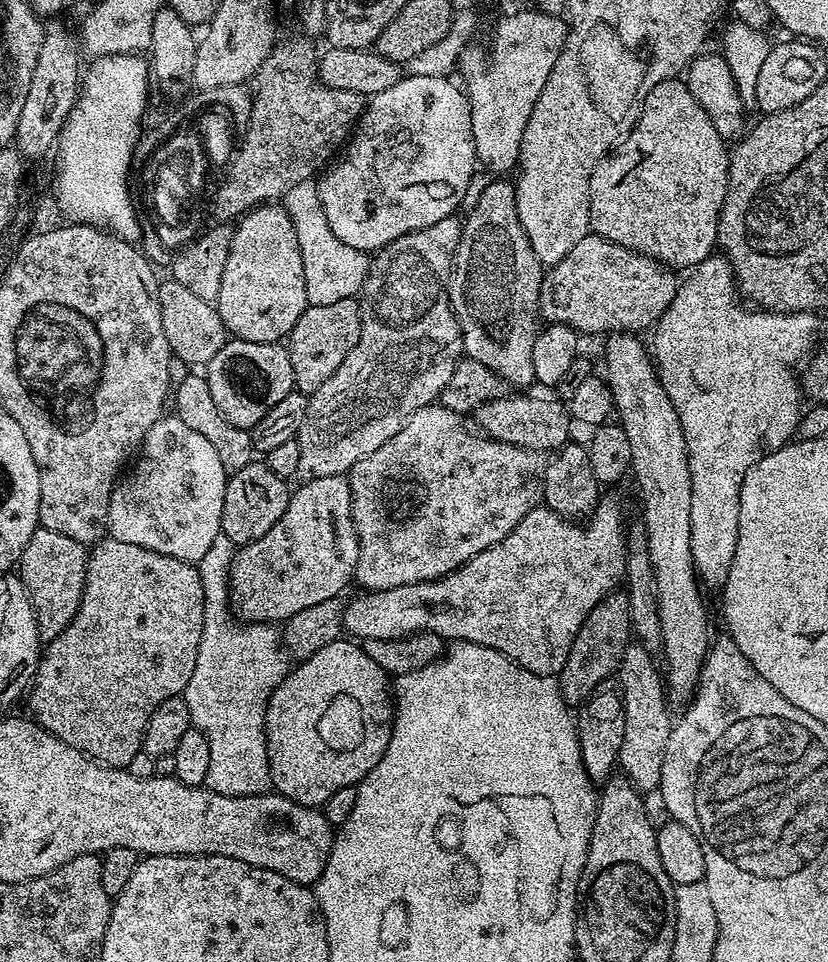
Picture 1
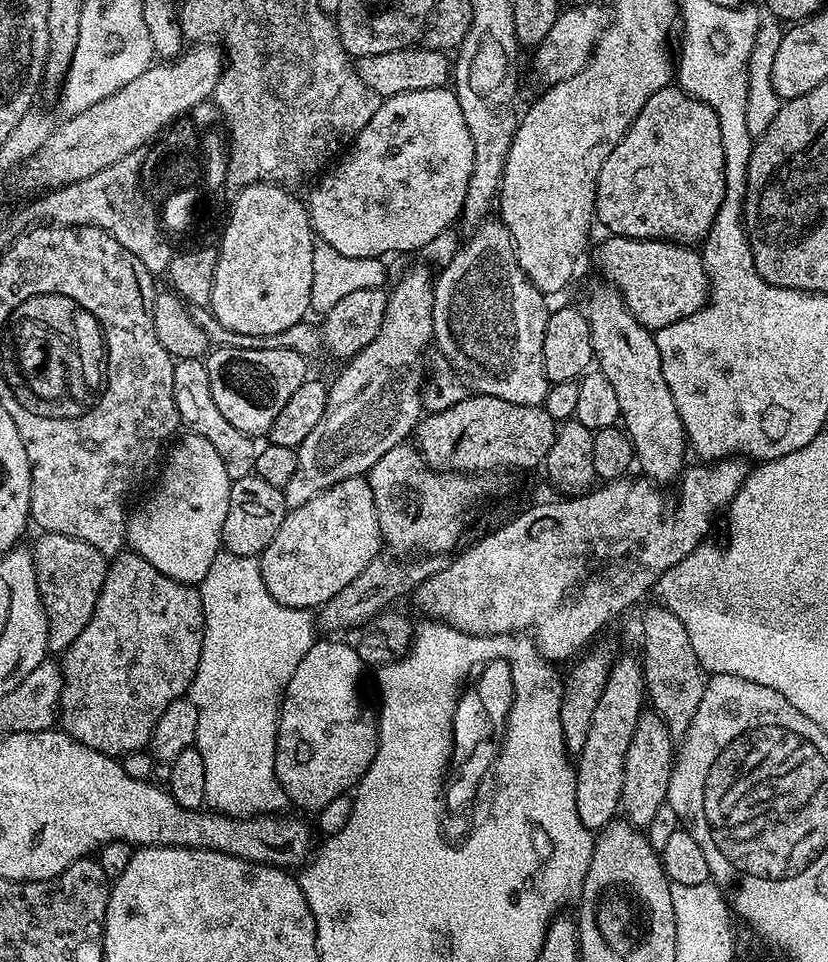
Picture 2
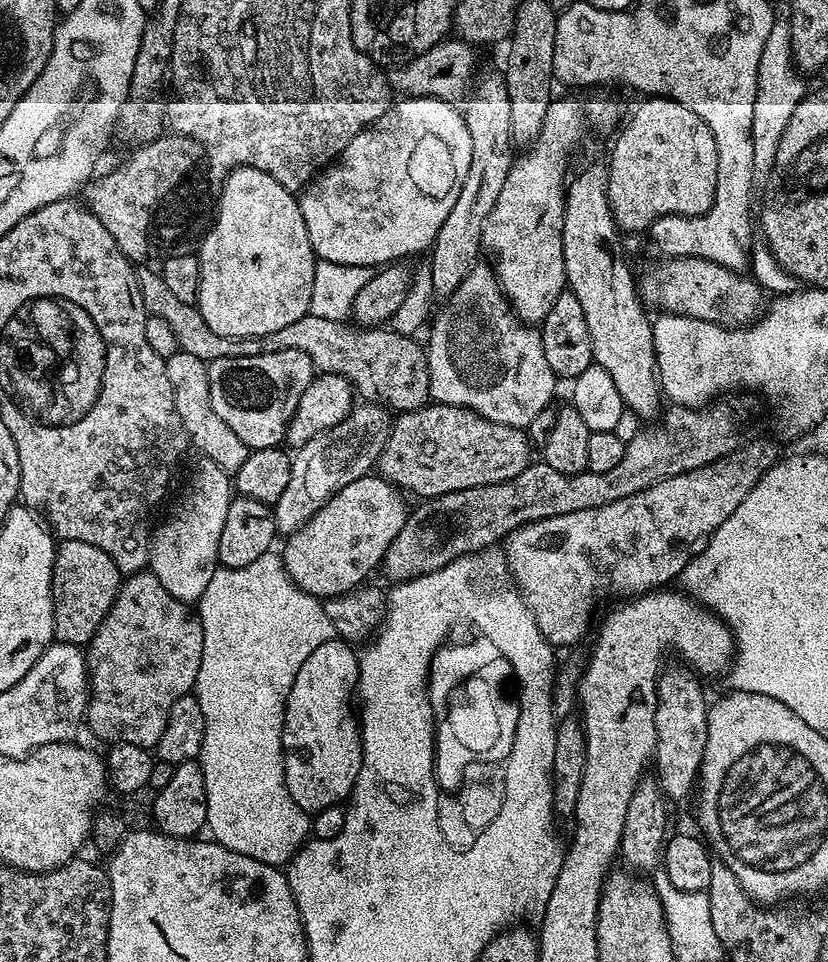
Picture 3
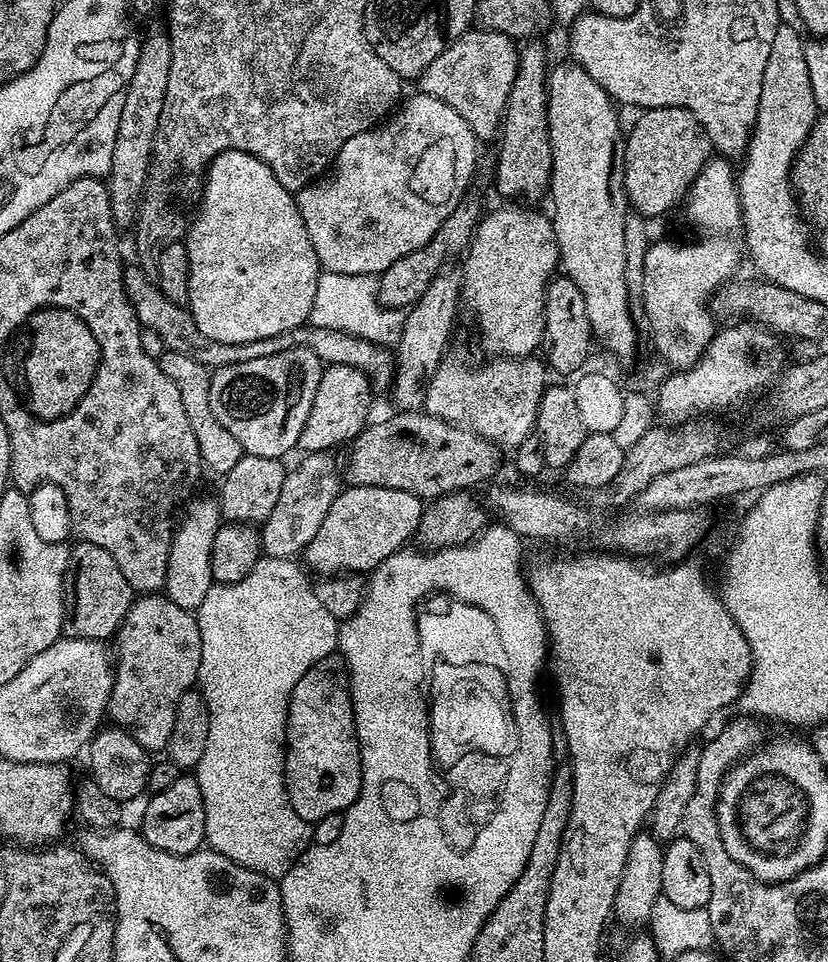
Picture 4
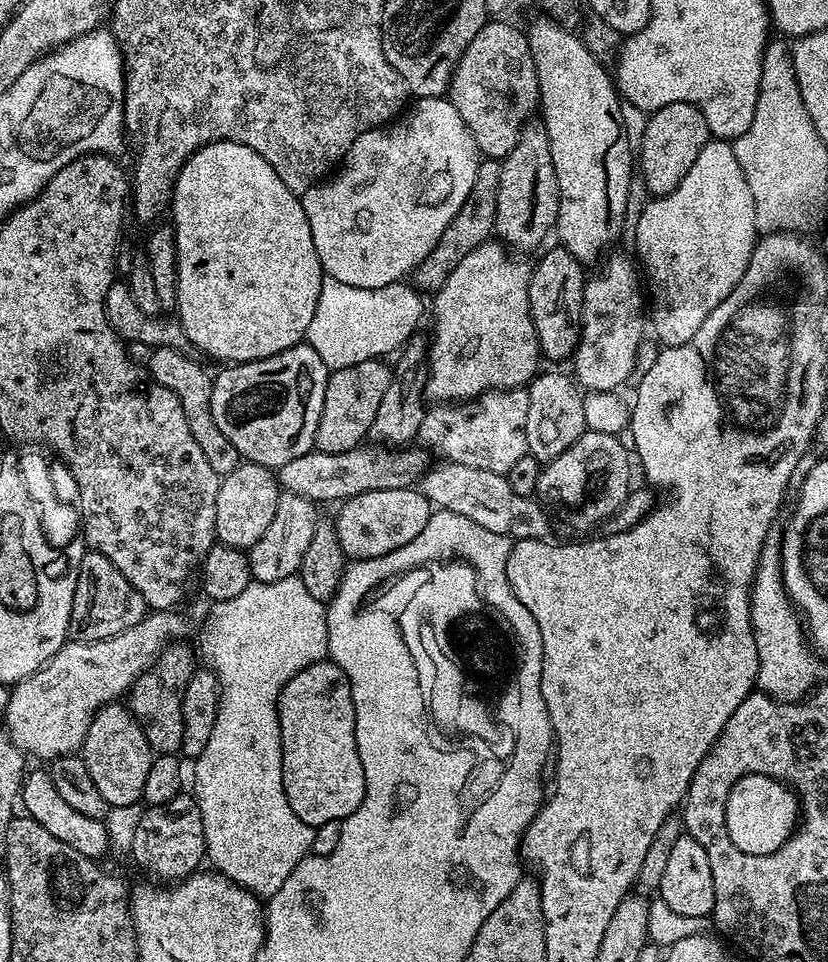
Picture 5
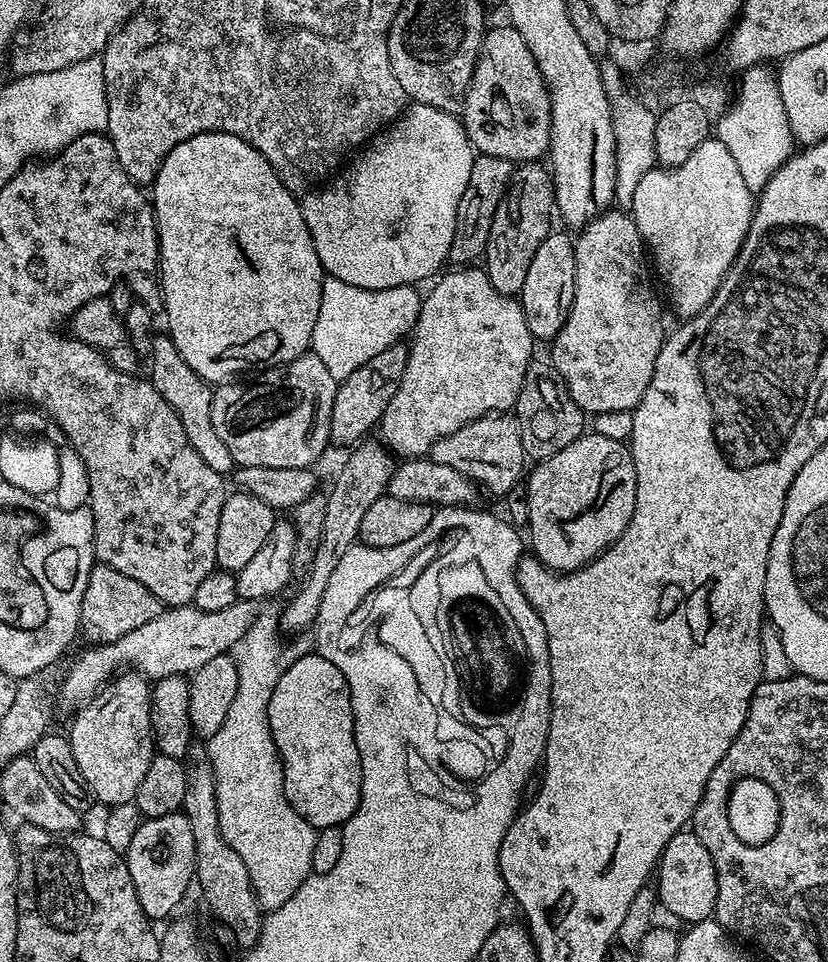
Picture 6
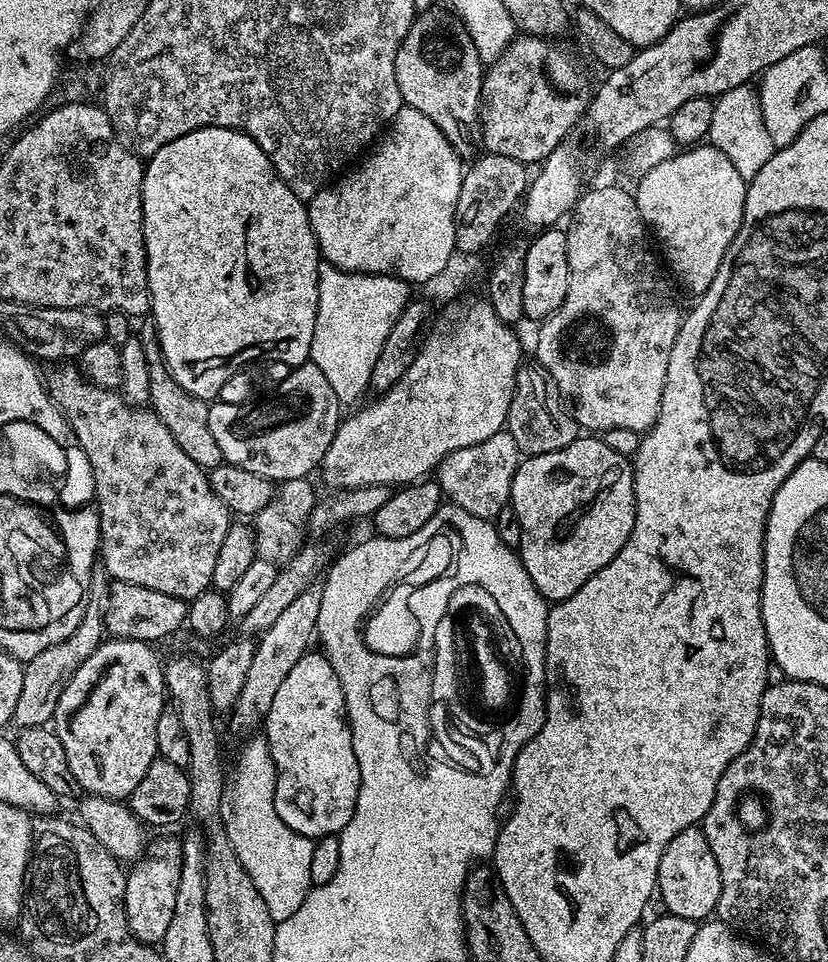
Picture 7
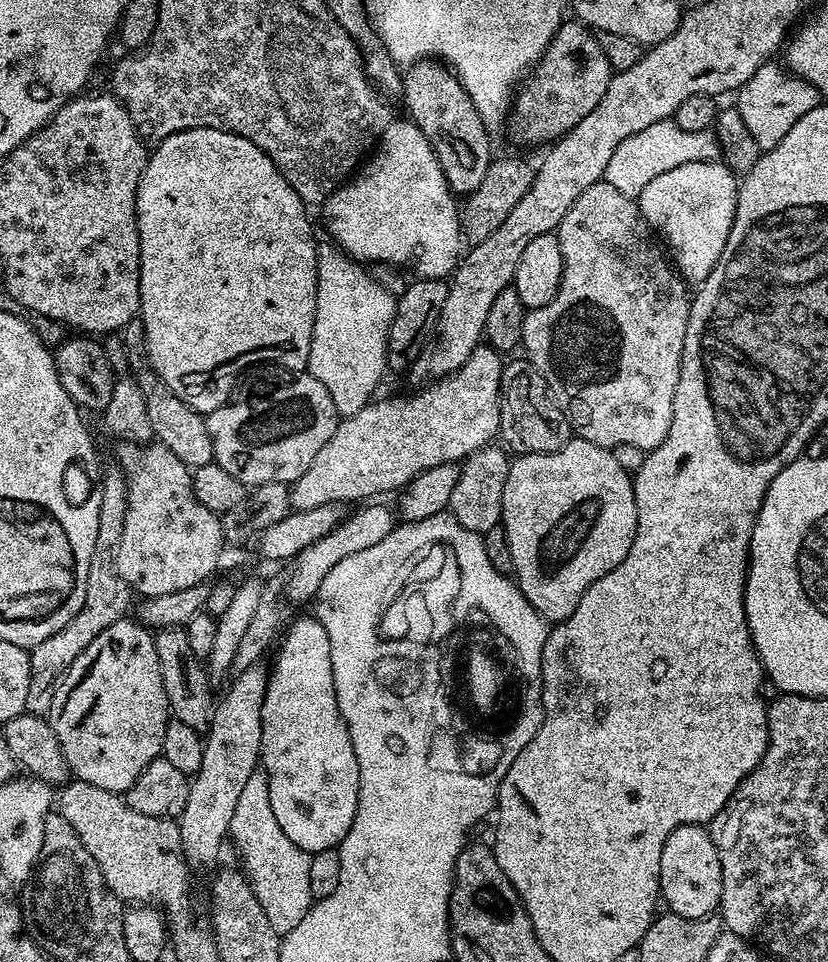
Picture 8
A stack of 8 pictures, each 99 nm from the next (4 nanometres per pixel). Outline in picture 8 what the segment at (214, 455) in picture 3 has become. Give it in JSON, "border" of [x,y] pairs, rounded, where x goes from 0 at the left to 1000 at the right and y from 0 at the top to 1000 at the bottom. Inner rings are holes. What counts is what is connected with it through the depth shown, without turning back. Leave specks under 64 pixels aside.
{"border":[[[173,380],[165,387],[162,387],[162,394],[171,405],[171,414],[176,418],[176,430],[184,444],[185,454],[192,460],[200,463],[205,472],[210,472],[226,482],[228,486],[236,489],[257,481],[256,476],[256,456],[251,446],[250,436],[243,429],[237,428],[220,414],[215,414],[191,393],[191,389],[181,380]]]}

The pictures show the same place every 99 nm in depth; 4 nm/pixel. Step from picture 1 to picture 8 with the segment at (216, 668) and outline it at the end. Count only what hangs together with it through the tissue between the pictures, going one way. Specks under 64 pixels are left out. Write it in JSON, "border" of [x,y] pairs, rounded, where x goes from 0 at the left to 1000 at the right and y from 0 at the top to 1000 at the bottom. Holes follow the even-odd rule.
{"border":[[[310,800],[302,807],[297,815],[297,821],[292,821],[292,826],[287,830],[283,846],[279,847],[279,859],[277,868],[283,873],[287,886],[292,892],[291,901],[301,915],[306,928],[310,931],[312,938],[321,948],[322,954],[337,971],[355,967],[365,954],[370,954],[372,945],[379,939],[379,932],[374,925],[374,896],[376,887],[357,879],[336,858],[336,852],[331,849],[331,842],[326,839],[326,825],[324,809],[316,800]]]}

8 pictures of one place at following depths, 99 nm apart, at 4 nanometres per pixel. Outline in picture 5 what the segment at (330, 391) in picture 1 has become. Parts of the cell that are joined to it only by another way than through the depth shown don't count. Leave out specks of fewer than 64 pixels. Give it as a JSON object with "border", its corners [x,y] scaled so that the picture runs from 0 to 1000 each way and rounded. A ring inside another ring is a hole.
{"border":[[[343,511],[336,522],[336,530],[331,530],[331,538],[321,555],[307,569],[298,571],[300,587],[304,594],[306,604],[312,606],[335,605],[336,602],[359,598],[365,588],[365,576],[370,576],[370,568],[374,568],[374,559],[379,559],[383,525],[367,516],[357,516],[353,511]]]}

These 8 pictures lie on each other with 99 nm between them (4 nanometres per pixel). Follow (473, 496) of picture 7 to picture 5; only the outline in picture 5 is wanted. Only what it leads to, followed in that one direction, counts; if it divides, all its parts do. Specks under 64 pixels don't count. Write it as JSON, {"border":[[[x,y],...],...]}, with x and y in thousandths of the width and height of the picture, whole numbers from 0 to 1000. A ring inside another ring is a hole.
{"border":[[[636,402],[595,405],[554,422],[522,422],[512,429],[505,457],[537,479],[611,493],[638,469],[635,426],[640,426]]]}

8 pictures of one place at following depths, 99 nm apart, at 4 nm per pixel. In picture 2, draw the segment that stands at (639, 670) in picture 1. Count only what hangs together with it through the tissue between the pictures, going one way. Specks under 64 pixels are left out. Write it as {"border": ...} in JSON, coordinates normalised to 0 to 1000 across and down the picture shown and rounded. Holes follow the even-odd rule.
{"border":[[[779,738],[771,746],[771,755],[766,755],[766,767],[761,769],[761,780],[756,780],[754,789],[754,812],[749,826],[749,839],[760,857],[774,863],[792,852],[792,843],[803,839],[814,789],[814,766],[800,751],[795,741]]]}

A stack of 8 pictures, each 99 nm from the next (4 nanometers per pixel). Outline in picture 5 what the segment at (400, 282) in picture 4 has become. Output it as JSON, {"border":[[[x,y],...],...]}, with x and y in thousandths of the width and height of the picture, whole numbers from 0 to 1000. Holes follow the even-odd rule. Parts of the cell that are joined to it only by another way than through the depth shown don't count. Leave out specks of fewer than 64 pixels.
{"border":[[[581,165],[577,181],[572,185],[572,193],[568,193],[568,202],[563,206],[558,218],[553,218],[553,222],[546,228],[543,235],[539,235],[534,247],[529,247],[529,256],[524,256],[521,264],[502,279],[500,295],[508,305],[524,306],[530,301],[539,293],[539,289],[543,289],[543,285],[548,285],[548,277],[553,277],[553,272],[558,272],[558,268],[563,268],[563,264],[568,264],[568,260],[572,260],[595,244],[599,235],[603,180],[603,165]]]}

